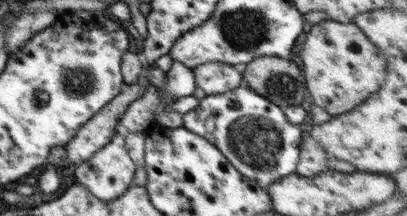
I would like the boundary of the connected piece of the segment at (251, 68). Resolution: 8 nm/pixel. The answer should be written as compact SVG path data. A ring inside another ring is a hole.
M256 57L239 67L243 85L280 108L299 106L308 90L303 72L290 58Z

